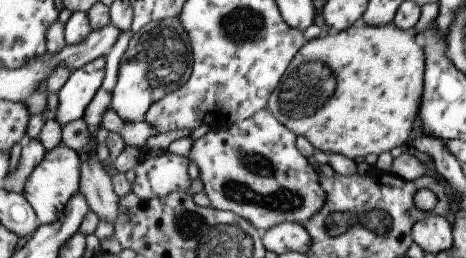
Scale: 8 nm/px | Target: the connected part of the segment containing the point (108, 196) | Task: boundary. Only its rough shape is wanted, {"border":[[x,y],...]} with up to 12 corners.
{"border":[[96,157],[80,161],[77,192],[99,220],[114,223],[118,198]]}

